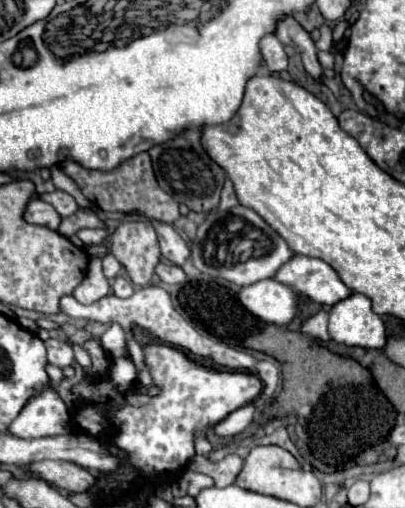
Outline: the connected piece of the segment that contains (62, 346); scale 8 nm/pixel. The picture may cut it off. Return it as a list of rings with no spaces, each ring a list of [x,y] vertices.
[[[47,339],[45,341],[45,347],[49,351],[47,359],[51,365],[57,365],[57,367],[69,367],[75,363],[75,357],[73,357],[73,347],[65,341],[59,341],[59,339]]]

